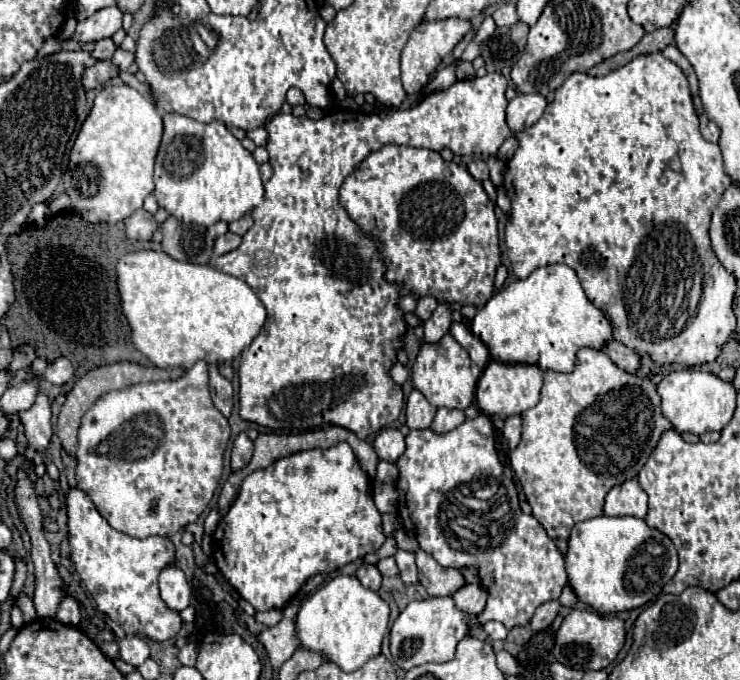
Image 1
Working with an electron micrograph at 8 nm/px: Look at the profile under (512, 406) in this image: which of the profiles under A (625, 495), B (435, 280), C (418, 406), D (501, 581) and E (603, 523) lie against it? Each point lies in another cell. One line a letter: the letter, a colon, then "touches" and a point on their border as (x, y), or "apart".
A: apart
B: apart
C: apart
D: touches (486, 414)
E: apart

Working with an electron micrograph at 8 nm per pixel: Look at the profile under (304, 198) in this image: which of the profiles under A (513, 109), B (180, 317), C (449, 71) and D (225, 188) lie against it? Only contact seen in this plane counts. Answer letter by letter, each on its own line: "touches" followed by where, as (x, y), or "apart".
A: touches (505, 119)
B: touches (253, 292)
C: touches (440, 90)
D: touches (263, 199)

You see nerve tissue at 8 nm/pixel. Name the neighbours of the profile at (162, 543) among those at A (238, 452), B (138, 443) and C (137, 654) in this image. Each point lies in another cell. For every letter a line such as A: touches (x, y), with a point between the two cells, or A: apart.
A: apart
B: touches (125, 532)
C: touches (136, 634)

